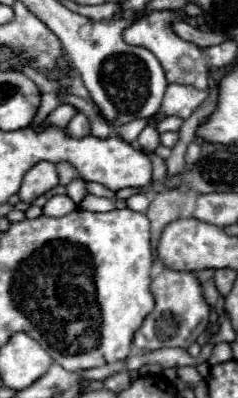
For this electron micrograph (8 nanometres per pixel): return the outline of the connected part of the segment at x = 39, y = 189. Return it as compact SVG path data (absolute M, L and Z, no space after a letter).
M39 162L25 174L19 196L23 202L33 202L37 196L45 194L57 184L59 184L57 166L53 162Z

